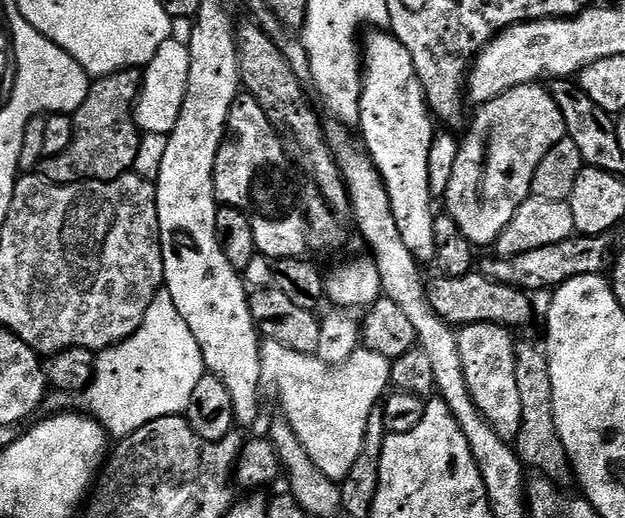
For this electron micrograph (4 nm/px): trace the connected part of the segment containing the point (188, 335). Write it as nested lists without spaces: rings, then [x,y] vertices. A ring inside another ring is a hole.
[[[157,303],[144,326],[131,338],[99,353],[96,375],[82,392],[89,408],[85,409],[93,417],[135,430],[158,418],[187,413],[191,404],[193,407],[206,375],[206,348],[189,317],[177,308]]]

